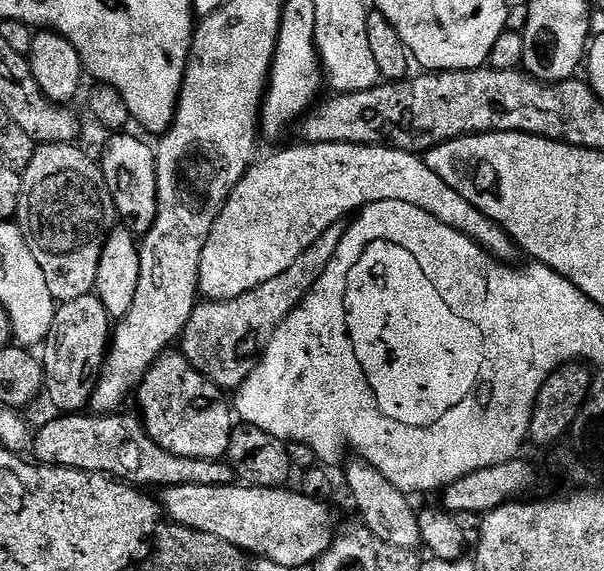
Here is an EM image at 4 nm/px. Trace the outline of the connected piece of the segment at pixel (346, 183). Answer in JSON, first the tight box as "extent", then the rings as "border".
{"extent":[199,144,517,301],"border":[[[306,144],[298,147],[279,152],[268,160],[260,159],[252,163],[227,199],[201,258],[199,291],[208,301],[236,300],[265,282],[285,274],[285,270],[289,270],[289,266],[293,266],[293,262],[297,262],[303,252],[312,248],[326,232],[339,226],[346,216],[354,217],[367,205],[377,202],[396,200],[420,208],[445,226],[474,240],[480,248],[500,262],[510,261],[510,256],[517,252],[506,232],[492,224],[456,192],[449,190],[449,186],[442,184],[418,155],[391,146],[369,144]]]}

